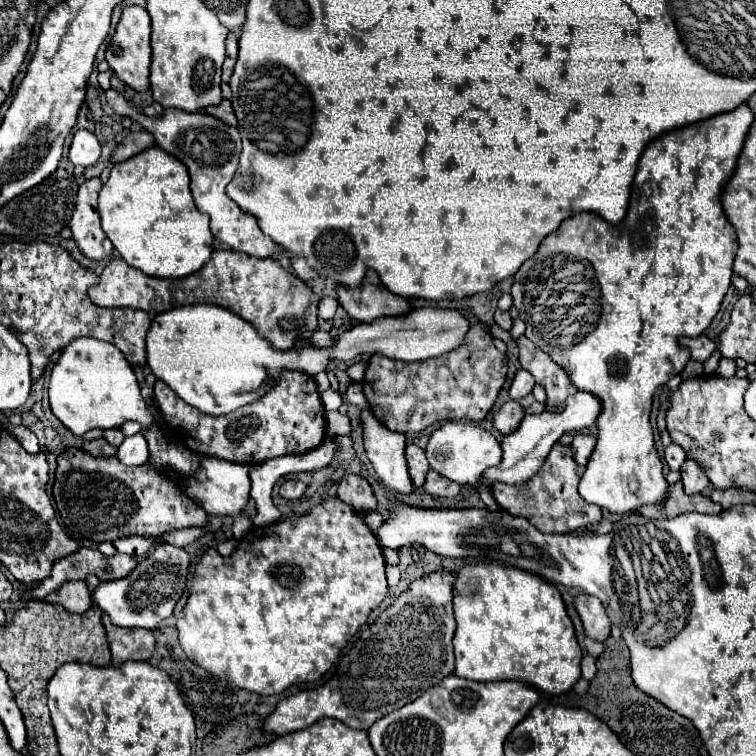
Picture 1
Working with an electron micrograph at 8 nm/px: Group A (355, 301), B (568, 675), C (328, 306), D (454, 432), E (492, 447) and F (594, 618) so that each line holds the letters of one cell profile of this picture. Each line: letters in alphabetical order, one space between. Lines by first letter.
A
B
C
D E
F

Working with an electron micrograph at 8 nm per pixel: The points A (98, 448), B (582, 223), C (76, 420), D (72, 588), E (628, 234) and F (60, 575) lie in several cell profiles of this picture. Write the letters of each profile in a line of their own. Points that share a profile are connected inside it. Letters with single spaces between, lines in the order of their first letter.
A
B E
C
D
F

